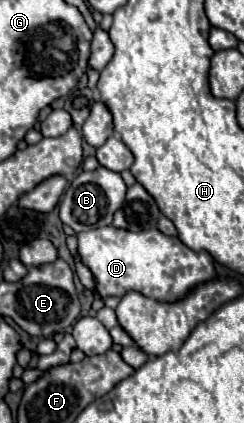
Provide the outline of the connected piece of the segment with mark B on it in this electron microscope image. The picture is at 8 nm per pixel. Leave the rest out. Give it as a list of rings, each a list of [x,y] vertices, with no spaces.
[[[100,166],[94,172],[80,172],[70,186],[66,188],[62,202],[60,202],[60,220],[68,224],[76,234],[90,230],[90,228],[102,228],[112,224],[114,212],[122,206],[126,196],[126,184],[120,178],[118,172],[110,172],[108,168]]]

